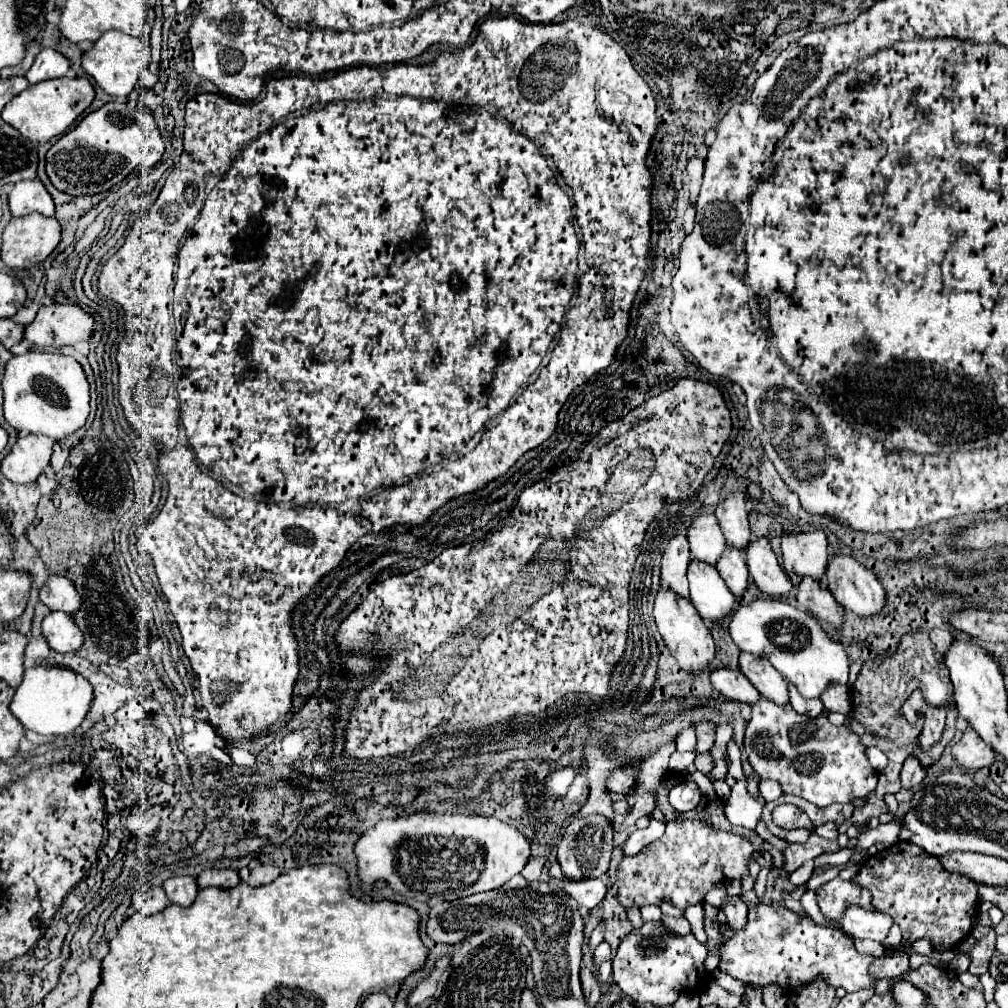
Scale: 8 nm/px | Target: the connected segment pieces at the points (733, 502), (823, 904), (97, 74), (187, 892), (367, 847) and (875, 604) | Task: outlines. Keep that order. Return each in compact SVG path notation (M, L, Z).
M734 491L726 495L726 499L716 505L716 517L724 531L726 543L744 551L744 547L752 537L750 525L748 525L746 495L742 491Z
M832 879L830 883L818 887L816 895L820 913L830 921L838 921L840 909L844 909L844 905L858 905L864 909L872 909L870 891L852 881Z
M106 31L90 51L86 51L82 55L82 69L94 77L94 81L108 93L114 97L126 97L132 93L132 89L138 83L138 75L140 71L148 65L150 59L150 51L148 47L136 39L130 37L126 33L120 31Z
M176 875L176 877L170 877L164 881L164 891L168 895L168 899L176 905L182 905L182 907L188 907L192 905L192 901L196 899L196 893L198 893L198 887L196 887L196 879L190 877L190 875Z
M412 813L408 817L398 817L398 819L382 819L378 821L374 827L370 827L368 831L364 831L360 835L360 839L356 841L354 845L354 855L356 855L356 861L358 861L358 879L360 879L360 889L362 889L362 895L370 895L376 887L378 881L384 881L394 893L398 895L404 895L406 899L418 899L418 901L430 901L432 897L436 899L456 899L456 897L466 897L466 895L472 895L472 893L482 893L482 891L490 891L490 889L498 889L502 887L506 881L510 881L514 875L518 875L524 865L528 863L528 857L530 857L530 841L526 835L522 835L514 825L508 825L496 817L482 817L482 815L442 815L442 813Z
M832 555L826 565L826 585L838 605L860 617L870 617L884 607L884 589L876 573L852 555Z

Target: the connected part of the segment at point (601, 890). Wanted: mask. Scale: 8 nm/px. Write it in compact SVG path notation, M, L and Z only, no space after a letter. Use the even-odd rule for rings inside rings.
M562 875L560 879L556 879L556 885L562 887L570 897L574 897L584 907L596 907L606 895L606 885L602 879L574 881L574 879Z

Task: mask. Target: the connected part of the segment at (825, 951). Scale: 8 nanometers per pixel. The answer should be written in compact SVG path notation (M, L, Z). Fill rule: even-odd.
M760 903L750 909L744 929L736 931L734 937L722 949L720 969L744 985L770 985L776 983L786 993L796 987L810 985L816 979L850 991L860 991L872 985L868 965L874 957L860 955L854 949L854 941L848 941L836 927L818 925L806 913L794 913L782 903Z

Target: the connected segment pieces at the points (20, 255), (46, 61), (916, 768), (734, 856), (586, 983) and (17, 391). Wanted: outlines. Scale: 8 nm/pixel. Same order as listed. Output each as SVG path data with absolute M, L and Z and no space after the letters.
M32 213L26 217L12 217L2 233L2 261L8 267L26 269L44 261L58 243L60 243L60 225L54 217L44 219L38 213Z
M42 49L32 67L28 69L26 73L26 79L28 83L40 83L40 81L46 81L46 79L56 79L56 77L64 77L70 69L70 63L60 55L56 53L54 49Z
M908 757L904 761L902 775L900 775L904 789L914 789L916 785L920 785L922 779L924 779L924 775L926 775L926 769L920 765L920 761L916 757Z
M674 819L668 821L666 833L650 847L642 849L636 857L626 857L616 873L618 901L628 909L630 905L658 905L666 895L674 905L686 909L702 903L704 895L718 883L740 879L748 873L748 859L754 847L748 839L720 831L700 819Z
M582 967L580 979L582 979L582 989L584 989L584 997L588 1005L596 1005L598 1003L598 979L594 971L590 971L588 967Z
M28 351L6 363L4 379L4 417L16 431L42 433L60 441L80 429L90 413L88 381L80 363L60 353Z

